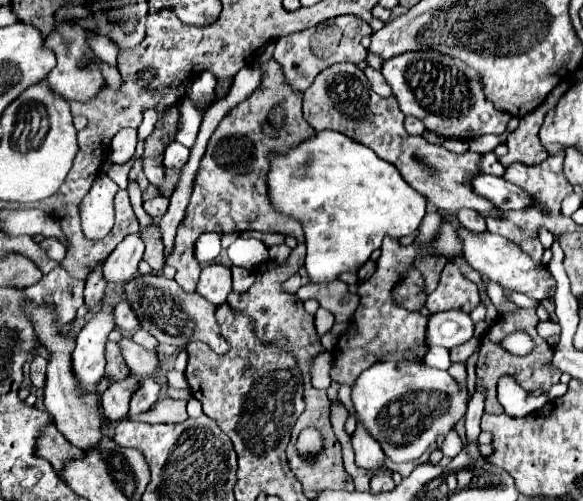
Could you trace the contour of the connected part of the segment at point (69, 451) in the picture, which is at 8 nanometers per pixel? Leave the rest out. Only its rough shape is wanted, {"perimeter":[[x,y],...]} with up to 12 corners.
{"perimeter":[[54,424],[40,438],[38,454],[48,458],[56,474],[68,458],[80,458]]}

